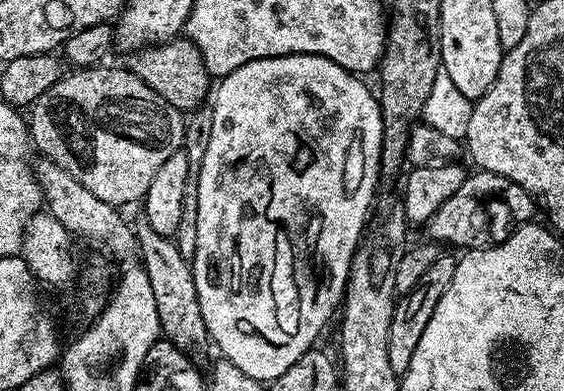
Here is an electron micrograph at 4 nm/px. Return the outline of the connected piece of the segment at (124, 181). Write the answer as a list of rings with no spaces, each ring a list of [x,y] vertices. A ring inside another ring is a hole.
[[[98,65],[66,73],[58,83],[51,85],[51,89],[47,89],[47,93],[43,93],[43,97],[39,97],[34,101],[27,115],[27,122],[29,124],[32,146],[36,150],[38,147],[41,150],[40,154],[44,158],[55,161],[55,165],[67,169],[67,173],[71,173],[71,177],[75,177],[75,181],[79,181],[79,185],[84,185],[86,189],[91,189],[91,193],[95,193],[95,197],[99,197],[99,201],[107,201],[107,205],[125,209],[128,203],[140,204],[144,200],[147,189],[151,189],[151,180],[154,179],[155,173],[159,173],[159,165],[163,165],[163,161],[167,161],[167,157],[171,157],[176,151],[182,150],[186,120],[183,118],[182,112],[175,109],[175,105],[163,101],[163,97],[159,97],[159,93],[155,93],[155,89],[147,86],[132,71],[128,69],[120,71],[117,67],[109,66]]]

